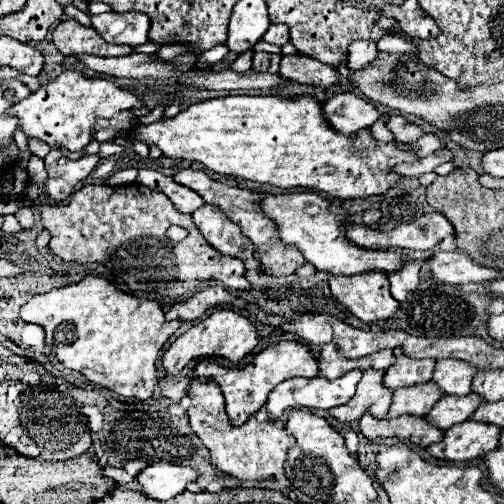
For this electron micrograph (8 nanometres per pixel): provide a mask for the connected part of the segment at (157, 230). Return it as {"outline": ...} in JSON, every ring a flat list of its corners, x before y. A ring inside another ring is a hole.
{"outline":[[130,183,130,185,120,185,120,187,108,187,108,185,84,185,78,189,72,197,70,203,66,205,50,205,48,197,36,197,34,207,40,213,42,225,50,231,50,249,54,255,58,255,62,261,74,261,74,263,102,263,106,265,116,283,126,285,128,291,132,293,142,293,152,299,164,301,164,303,174,303,184,297,190,297,192,291,200,287,200,281,216,279,222,283,222,287,230,289,250,289,252,285,244,277,244,263,238,257,228,257,212,249,200,229,196,229,194,221,190,215,176,211,172,201,162,193,162,191,152,191,140,183],[170,225,180,225,188,231,188,237,174,243,166,237,166,231]]}

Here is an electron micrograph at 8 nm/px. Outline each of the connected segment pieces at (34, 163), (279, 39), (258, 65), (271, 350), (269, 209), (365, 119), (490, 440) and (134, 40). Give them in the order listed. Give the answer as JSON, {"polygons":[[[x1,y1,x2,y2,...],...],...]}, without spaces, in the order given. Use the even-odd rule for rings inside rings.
{"polygons":[[[36,155,30,157,28,161,28,175,30,175,30,183,34,183,36,187,42,187,46,181,46,169,44,169,44,161]],[[270,25,268,31,264,33,262,37,264,41,268,43,276,43,276,45,286,45,290,41,290,35,288,35,288,25]],[[256,51,254,59,252,59,252,69,264,71,264,73,278,73,278,63,280,63,280,55]],[[278,341,272,343,268,349,254,355,254,361,244,367,222,367,214,361,198,361,194,375,198,377,214,377,216,383,222,387,222,393,226,397,226,413,230,417,232,425,242,425,250,415,254,415,268,399,270,391,284,379,290,377,316,377,318,375,318,363,312,355,312,351,298,341]],[[306,191,288,193,288,195,270,195,270,193,262,193,262,195,264,199,258,203,258,207,264,215,272,217,272,221,278,227,278,235,282,243,290,247,296,245,302,257,308,263,312,263,316,269,332,273,332,275,356,275,370,269,390,273,400,267,400,255,392,249,366,251,346,241,340,231,340,223,342,219,348,217,348,213,342,207,334,205,324,195]],[[350,91,336,93,332,99,328,99,324,103,324,113,340,133,354,133,358,129,370,127,380,117,378,109,370,101]],[[468,419,450,427,440,443,432,443,428,453,446,461,472,461,498,447,500,427]],[[106,13,106,15,90,15,92,27,102,35,108,43,126,43,138,47,148,41,150,19,144,13]]]}

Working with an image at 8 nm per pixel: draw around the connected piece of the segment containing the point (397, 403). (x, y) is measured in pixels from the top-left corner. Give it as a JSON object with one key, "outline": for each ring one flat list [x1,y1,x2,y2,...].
{"outline":[[426,381,420,385,412,385,412,387,400,387,394,391,388,417,400,417,404,413,428,415,428,411,434,407,434,403,442,395,444,393,440,393,440,387,434,381]]}

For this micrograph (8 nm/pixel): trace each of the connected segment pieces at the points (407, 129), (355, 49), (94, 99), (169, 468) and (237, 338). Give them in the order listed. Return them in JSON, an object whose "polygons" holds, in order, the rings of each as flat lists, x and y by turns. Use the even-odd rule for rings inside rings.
{"polygons":[[[392,115,388,119,388,127,394,133,394,137,402,143,414,143,416,139,420,139,424,135,424,129,420,125,406,121,402,115]],[[352,41,348,45,348,67,360,69,368,65,376,57,376,43,374,41]],[[66,69,56,79,42,85,38,91,30,93,20,103,8,109,10,115,20,119,20,127,26,137,38,137,46,141,50,147,66,147,70,151,82,151,92,141,94,121,98,117,114,117,124,109,140,109,144,107,142,99,128,89,110,83,102,77,84,77,80,71]],[[152,463,148,465,136,479,144,485,144,495,154,497,158,501,168,501,182,491,188,489,190,483,194,483,200,477,200,473,192,467,184,465,172,465,172,463]],[[214,309,206,319,198,321,196,325,192,325,184,335,180,335,174,343,170,343,170,347,166,349,164,357,162,357,162,365,168,373,178,373,182,371,192,359,204,359,204,357,226,357,234,363,242,361,254,347,258,345,258,333,254,323,232,311,232,309]]]}

